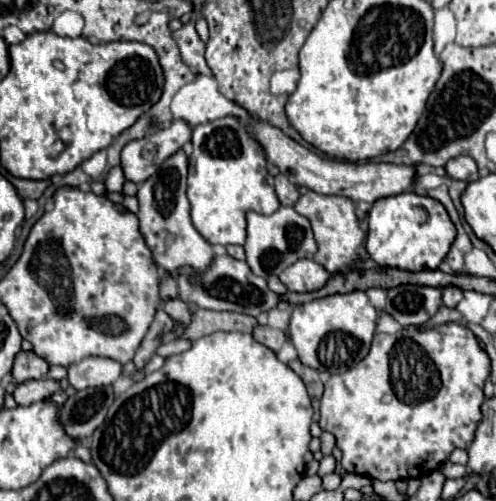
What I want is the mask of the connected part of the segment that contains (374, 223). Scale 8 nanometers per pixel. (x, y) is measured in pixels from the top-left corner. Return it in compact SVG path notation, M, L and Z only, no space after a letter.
M414 191L378 199L368 213L366 249L370 259L374 259L380 267L396 267L404 271L438 269L440 261L450 251L454 237L456 227L442 203Z

